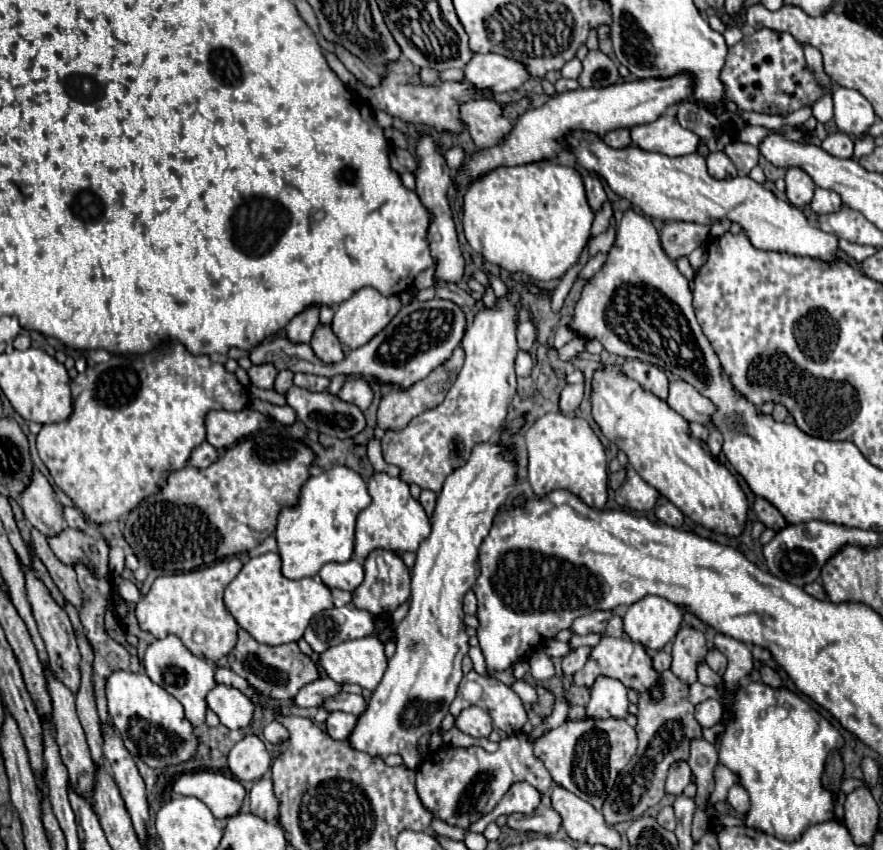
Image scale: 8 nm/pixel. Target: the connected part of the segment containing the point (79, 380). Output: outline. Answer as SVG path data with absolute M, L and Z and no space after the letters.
M164 341L156 351L154 351L154 357L150 361L138 361L136 357L126 357L126 355L114 355L110 357L110 361L106 363L98 363L94 367L88 367L84 373L80 373L74 381L72 381L72 403L74 403L74 411L72 415L62 421L62 423L54 423L54 425L44 425L42 431L38 433L36 437L36 447L38 447L38 455L40 459L44 461L44 465L50 469L50 475L52 479L56 481L56 485L76 503L76 507L86 513L92 521L98 521L98 523L106 523L106 521L116 521L124 515L128 515L144 497L148 495L154 495L158 493L164 485L166 485L166 479L172 471L176 469L182 469L188 465L190 461L190 455L192 451L206 439L206 425L204 425L204 419L208 415L208 411L218 411L218 409L224 409L224 411L242 411L246 405L248 405L248 395L246 395L246 389L244 385L238 381L238 377L230 371L226 371L224 363L220 363L218 359L214 357L208 357L208 355L192 355L188 353L188 349L178 343L178 341Z

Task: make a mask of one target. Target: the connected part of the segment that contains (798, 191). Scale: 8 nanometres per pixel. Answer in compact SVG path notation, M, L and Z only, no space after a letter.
M798 167L786 171L786 197L794 207L804 207L814 197L814 181Z

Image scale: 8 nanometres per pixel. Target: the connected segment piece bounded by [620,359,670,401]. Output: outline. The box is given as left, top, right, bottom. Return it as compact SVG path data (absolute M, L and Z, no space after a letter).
M626 359L620 367L620 371L628 377L634 379L642 385L642 389L654 393L656 397L660 397L662 401L668 399L668 377L664 373L664 369L652 365L652 363L644 363L638 359Z

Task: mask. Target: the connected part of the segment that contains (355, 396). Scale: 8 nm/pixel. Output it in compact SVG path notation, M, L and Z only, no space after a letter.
M352 377L344 383L344 387L340 389L338 397L346 403L356 405L358 409L366 411L374 399L374 387L364 379L364 377Z

